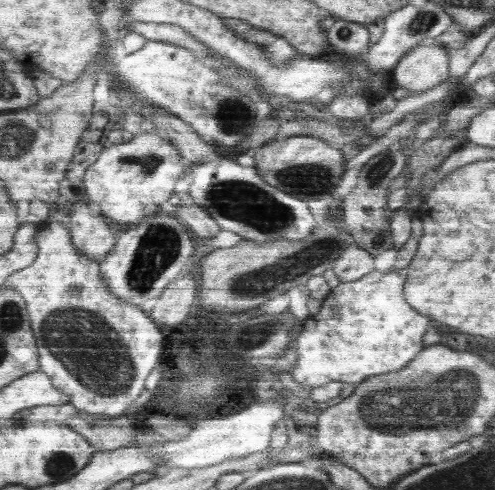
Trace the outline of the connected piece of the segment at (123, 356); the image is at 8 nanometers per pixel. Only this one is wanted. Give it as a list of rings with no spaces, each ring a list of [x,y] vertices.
[[[53,218],[42,223],[41,228],[38,229],[35,235],[35,244],[37,245],[37,256],[34,257],[32,264],[8,276],[3,286],[16,290],[20,294],[19,296],[25,301],[25,305],[28,306],[27,312],[30,316],[31,328],[33,329],[33,335],[36,337],[38,352],[40,353],[40,367],[38,370],[50,376],[53,386],[58,391],[65,392],[69,396],[69,403],[78,410],[84,410],[86,416],[116,417],[124,414],[124,410],[142,392],[144,380],[150,374],[150,370],[158,365],[160,354],[162,354],[162,342],[164,342],[164,334],[158,330],[158,326],[160,325],[156,324],[156,321],[144,313],[138,306],[133,306],[132,304],[127,304],[126,301],[122,301],[109,288],[109,283],[105,280],[104,274],[101,273],[99,260],[93,260],[93,258],[88,257],[85,253],[80,252],[77,246],[73,244],[70,229],[64,227],[62,223]]]

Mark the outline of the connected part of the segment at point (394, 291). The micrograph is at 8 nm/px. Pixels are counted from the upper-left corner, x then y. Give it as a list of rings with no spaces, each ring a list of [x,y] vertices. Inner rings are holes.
[[[408,268],[380,272],[373,270],[352,282],[338,283],[323,301],[318,314],[304,320],[304,327],[296,339],[296,365],[289,370],[294,382],[311,389],[330,382],[358,384],[377,375],[404,368],[424,348],[422,338],[428,332],[430,316],[424,316],[410,308],[403,298],[403,286]]]

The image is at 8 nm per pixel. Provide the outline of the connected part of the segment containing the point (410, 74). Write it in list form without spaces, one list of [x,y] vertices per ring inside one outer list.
[[[416,46],[398,61],[392,78],[398,87],[424,92],[449,76],[448,54],[441,46]]]

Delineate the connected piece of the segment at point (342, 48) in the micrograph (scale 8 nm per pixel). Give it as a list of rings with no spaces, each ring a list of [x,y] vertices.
[[[334,18],[326,33],[328,42],[339,53],[356,55],[367,52],[370,34],[367,26],[363,23]]]

